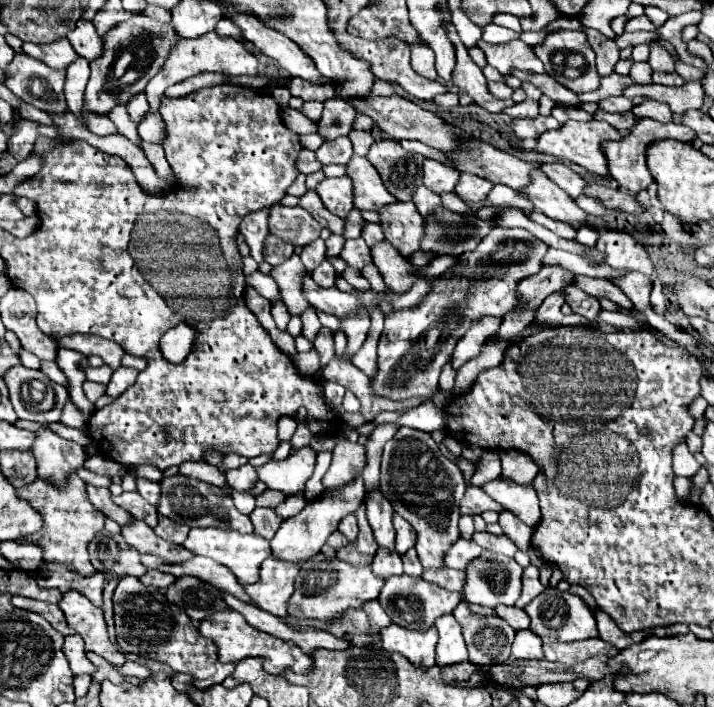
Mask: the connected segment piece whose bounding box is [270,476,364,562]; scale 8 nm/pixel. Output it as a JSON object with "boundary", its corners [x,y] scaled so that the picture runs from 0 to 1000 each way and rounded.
{"boundary":[[[501,673],[496,682],[490,682],[479,690],[471,690],[471,693],[459,693],[445,707],[429,713],[429,719],[420,727],[415,727],[412,733],[398,736],[392,741],[392,750],[378,764],[381,786],[389,786],[392,792],[401,792],[401,795],[429,795],[429,792],[434,792],[434,786],[443,786],[451,778],[459,758],[473,747],[473,738],[485,727],[493,727],[507,713],[507,704],[510,704],[510,682]]]}

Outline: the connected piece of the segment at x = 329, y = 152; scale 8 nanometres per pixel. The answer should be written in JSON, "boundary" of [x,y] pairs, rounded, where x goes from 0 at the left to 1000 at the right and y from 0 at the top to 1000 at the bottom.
{"boundary":[[[476,192],[465,201],[454,201],[443,215],[448,232],[485,232],[493,223],[493,201],[487,192]]]}

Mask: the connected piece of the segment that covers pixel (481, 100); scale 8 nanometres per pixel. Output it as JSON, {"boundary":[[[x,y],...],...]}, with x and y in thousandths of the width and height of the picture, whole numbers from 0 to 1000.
{"boundary":[[[633,34],[627,37],[627,48],[630,48],[630,57],[639,68],[639,96],[636,96],[636,105],[633,105],[636,122],[655,130],[667,141],[667,147],[675,150],[683,158],[703,158],[703,153],[711,153],[714,147],[720,147],[717,139],[714,139],[714,144],[709,144],[709,141],[692,139],[683,130],[683,116],[681,116],[675,99],[661,88],[653,65],[644,59],[639,40]]]}

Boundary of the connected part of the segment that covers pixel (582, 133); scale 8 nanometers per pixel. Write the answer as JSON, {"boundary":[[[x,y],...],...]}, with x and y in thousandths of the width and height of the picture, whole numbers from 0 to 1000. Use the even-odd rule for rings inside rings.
{"boundary":[[[826,170],[826,173],[793,173],[787,181],[782,184],[770,184],[770,187],[762,187],[756,195],[754,195],[754,207],[751,207],[751,215],[762,215],[762,218],[773,218],[779,223],[787,223],[787,226],[798,226],[815,238],[821,238],[824,243],[835,246],[835,249],[843,249],[843,252],[852,252],[852,238],[849,238],[849,221],[843,215],[843,201],[849,198],[868,198],[871,190],[857,181],[852,173],[838,173],[838,170]]]}

